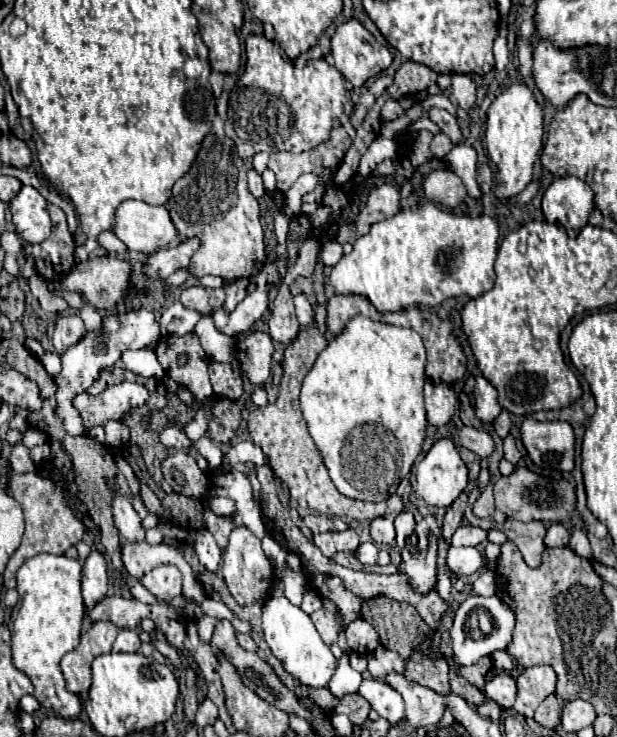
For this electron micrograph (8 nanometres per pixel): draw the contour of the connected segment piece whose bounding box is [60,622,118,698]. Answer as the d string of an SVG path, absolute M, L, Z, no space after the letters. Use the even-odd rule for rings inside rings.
M94 622L88 632L82 634L80 644L62 658L62 674L66 688L80 698L86 698L92 682L90 664L96 656L108 654L116 640L118 628L112 622Z

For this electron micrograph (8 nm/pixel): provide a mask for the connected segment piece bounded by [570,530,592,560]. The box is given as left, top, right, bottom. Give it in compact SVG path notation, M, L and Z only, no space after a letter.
M580 530L572 532L572 538L570 538L570 548L572 548L572 550L576 550L576 552L582 552L582 550L584 550L584 556L586 556L588 560L592 558L590 542L588 542L588 538L584 536L584 532L580 532Z

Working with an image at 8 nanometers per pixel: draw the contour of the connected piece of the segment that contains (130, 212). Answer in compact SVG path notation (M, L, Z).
M126 200L118 206L114 234L128 250L142 254L152 254L178 242L170 212L164 206L150 206L138 200Z

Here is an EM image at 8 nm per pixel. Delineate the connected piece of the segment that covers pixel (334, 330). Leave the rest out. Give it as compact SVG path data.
M332 296L330 302L328 302L328 320L326 320L328 332L330 332L332 336L338 336L338 334L344 330L344 326L348 324L348 320L354 318L354 316L358 316L358 314L362 314L362 316L366 316L366 318L370 318L370 320L380 320L378 310L376 310L364 296Z

